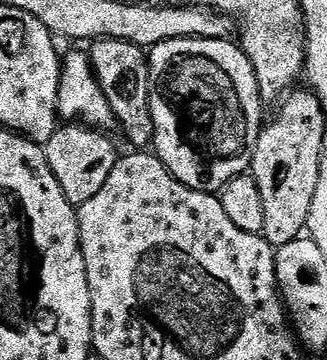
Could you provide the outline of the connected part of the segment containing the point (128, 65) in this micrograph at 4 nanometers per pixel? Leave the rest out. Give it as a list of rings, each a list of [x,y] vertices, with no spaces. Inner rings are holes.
[[[117,39],[98,40],[90,47],[89,55],[102,92],[109,99],[116,121],[120,129],[125,130],[133,144],[131,146],[137,150],[150,147],[154,141],[155,127],[149,110],[148,66],[144,49]]]

